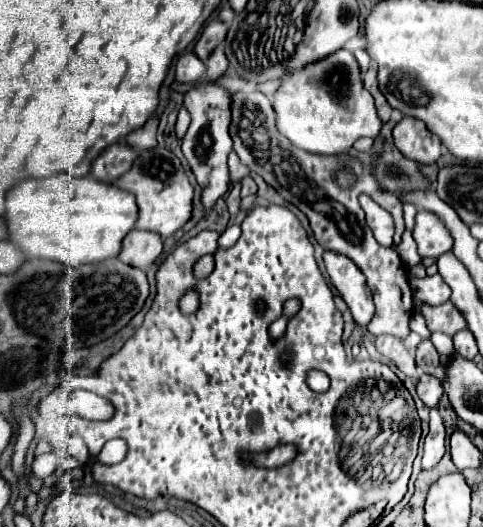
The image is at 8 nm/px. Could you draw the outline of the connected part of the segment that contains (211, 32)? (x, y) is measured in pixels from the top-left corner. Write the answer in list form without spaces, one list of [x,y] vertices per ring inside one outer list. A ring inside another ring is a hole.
[[[213,19],[205,25],[205,29],[201,31],[201,35],[195,43],[195,53],[199,55],[199,59],[207,61],[207,57],[213,53],[213,49],[225,39],[227,29],[229,29],[229,25],[219,21],[219,19]]]

